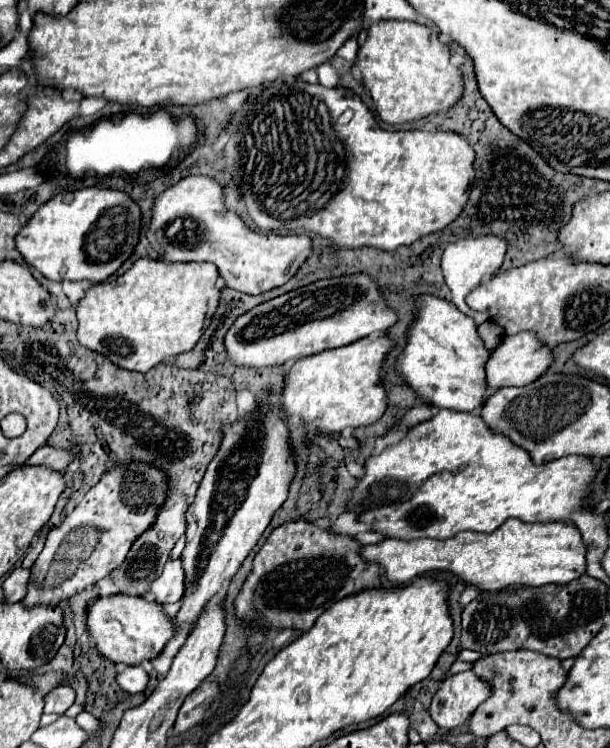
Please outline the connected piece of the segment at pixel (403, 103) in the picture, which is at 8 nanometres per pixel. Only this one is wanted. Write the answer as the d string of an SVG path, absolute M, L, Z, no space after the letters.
M382 20L366 28L366 32L368 38L364 46L360 46L358 50L356 66L362 70L362 82L370 90L370 96L376 104L376 112L382 122L386 124L416 122L430 114L446 112L462 98L462 90L464 90L462 72L458 66L450 64L450 46L442 44L436 32L408 20Z

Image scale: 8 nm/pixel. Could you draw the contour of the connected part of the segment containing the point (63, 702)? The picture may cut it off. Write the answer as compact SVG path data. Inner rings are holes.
M60 686L56 688L56 692L50 692L46 696L46 706L44 712L56 712L56 714L64 714L76 700L76 692L70 686Z

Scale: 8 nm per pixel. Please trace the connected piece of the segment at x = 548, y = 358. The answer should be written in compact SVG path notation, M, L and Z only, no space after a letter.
M518 332L514 336L506 336L504 342L492 352L488 364L486 364L486 376L488 376L488 388L494 392L502 386L526 386L534 380L538 380L548 366L552 364L552 348L546 346L538 334L534 332Z

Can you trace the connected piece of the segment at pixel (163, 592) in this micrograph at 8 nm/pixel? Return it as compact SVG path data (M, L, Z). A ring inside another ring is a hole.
M168 560L164 566L164 572L158 580L154 580L154 586L150 588L158 604L178 602L184 596L184 568L182 560Z

